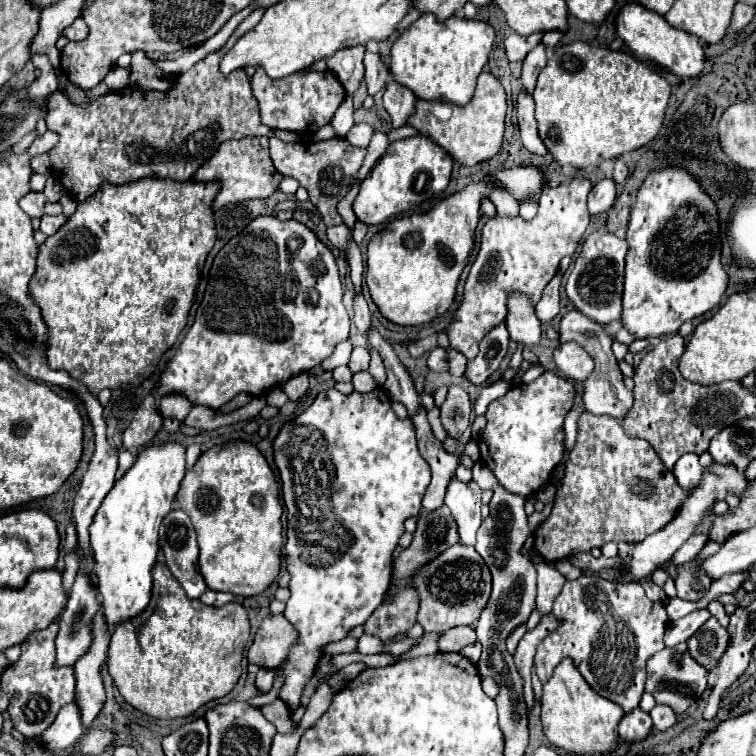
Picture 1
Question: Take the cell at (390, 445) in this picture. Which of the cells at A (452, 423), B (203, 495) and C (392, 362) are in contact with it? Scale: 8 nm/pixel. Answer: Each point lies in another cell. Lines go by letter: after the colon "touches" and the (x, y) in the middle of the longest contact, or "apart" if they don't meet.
A: apart
B: touches (281, 495)
C: touches (387, 392)

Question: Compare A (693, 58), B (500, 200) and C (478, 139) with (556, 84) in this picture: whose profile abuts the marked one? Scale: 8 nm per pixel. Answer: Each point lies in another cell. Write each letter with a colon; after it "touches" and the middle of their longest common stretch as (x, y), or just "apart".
A: touches (637, 57)
B: apart
C: apart

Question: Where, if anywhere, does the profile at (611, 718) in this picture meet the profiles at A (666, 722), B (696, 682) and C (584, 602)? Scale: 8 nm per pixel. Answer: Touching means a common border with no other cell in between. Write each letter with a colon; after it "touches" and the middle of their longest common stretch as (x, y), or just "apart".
A: apart
B: apart
C: touches (586, 683)

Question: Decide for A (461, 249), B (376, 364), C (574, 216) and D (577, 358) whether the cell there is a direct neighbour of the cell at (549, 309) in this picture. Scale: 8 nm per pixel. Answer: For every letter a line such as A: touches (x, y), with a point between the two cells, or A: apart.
A: apart
B: apart
C: touches (544, 288)
D: apart

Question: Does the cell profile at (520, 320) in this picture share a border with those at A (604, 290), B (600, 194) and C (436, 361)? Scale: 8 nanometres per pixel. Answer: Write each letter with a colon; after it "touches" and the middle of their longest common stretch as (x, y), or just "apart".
A: apart
B: apart
C: apart

